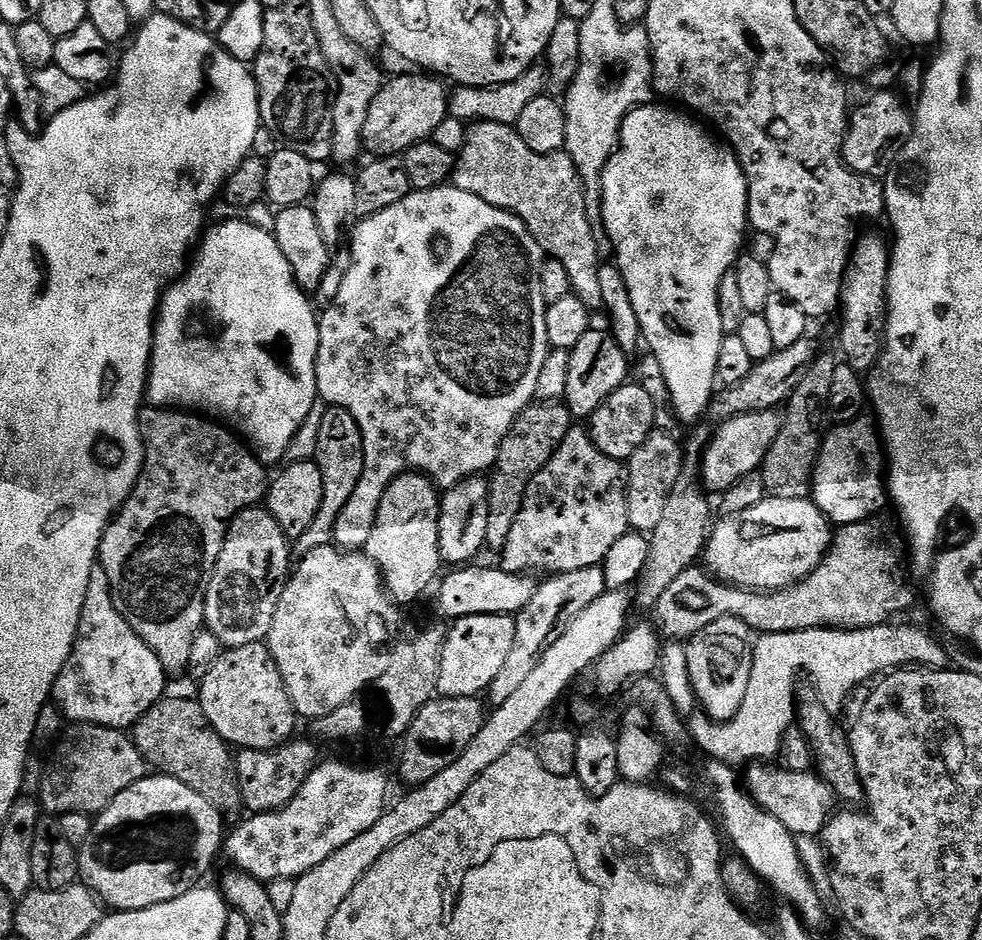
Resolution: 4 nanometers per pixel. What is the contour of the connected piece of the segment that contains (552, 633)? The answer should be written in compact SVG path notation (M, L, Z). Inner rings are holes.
M600 566L552 574L545 580L548 581L537 587L534 598L530 598L530 602L526 602L526 606L515 617L514 644L498 678L494 678L487 690L486 700L489 705L495 706L509 700L533 672L534 666L538 666L541 654L551 644L558 642L558 638L562 638L562 630L566 630L566 626L570 626L570 622L574 622L574 618L578 618L578 614L582 614L582 610L586 610L586 606L590 606L590 602L594 602L594 598L601 596L608 588L603 567Z

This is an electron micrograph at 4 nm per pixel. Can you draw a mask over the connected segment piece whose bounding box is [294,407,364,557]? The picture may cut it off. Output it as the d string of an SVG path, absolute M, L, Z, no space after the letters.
M329 407L318 431L318 446L314 457L316 465L322 470L322 506L318 514L314 514L314 522L306 534L294 541L294 552L297 557L310 554L310 550L318 550L322 546L332 544L336 535L338 514L342 514L346 502L350 502L350 494L358 487L364 469L364 443L358 422L345 408Z

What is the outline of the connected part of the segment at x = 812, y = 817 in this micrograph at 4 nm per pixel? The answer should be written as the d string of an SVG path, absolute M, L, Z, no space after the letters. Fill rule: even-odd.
M752 762L747 765L748 773L742 776L742 784L748 796L759 808L774 814L774 818L778 818L778 822L782 822L793 836L819 837L838 808L834 790L830 790L827 782L815 771L795 772L787 766L775 768L774 764Z

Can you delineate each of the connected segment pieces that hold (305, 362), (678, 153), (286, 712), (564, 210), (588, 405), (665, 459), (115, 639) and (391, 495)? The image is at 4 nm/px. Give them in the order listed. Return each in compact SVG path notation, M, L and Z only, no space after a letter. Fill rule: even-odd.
M239 218L220 222L212 227L203 233L184 275L176 283L168 285L161 299L158 319L154 325L152 367L148 369L146 400L154 408L187 410L193 414L203 413L205 417L215 418L227 425L229 429L239 433L254 449L261 464L271 466L271 464L277 463L276 465L279 465L284 460L284 455L294 434L298 434L298 426L302 426L302 422L306 422L311 407L318 399L316 391L316 359L320 341L318 312L312 309L312 304L308 301L311 299L297 284L294 274L290 270L290 262L286 262L273 233L258 230L258 226Z
M649 102L629 112L620 127L620 142L616 145L616 151L608 161L607 168L604 169L603 178L600 179L598 211L604 215L604 228L608 231L608 240L612 243L613 250L616 251L616 264L620 267L621 274L624 275L622 286L628 291L627 301L632 309L632 315L640 323L643 339L652 347L652 352L656 355L657 362L660 363L660 372L664 375L664 384L668 387L672 408L676 411L678 419L695 425L697 423L695 420L707 413L708 405L712 403L714 393L718 388L716 382L718 350L722 350L722 342L726 335L722 326L722 318L718 314L718 290L722 286L722 278L726 278L726 274L733 271L734 265L741 255L740 247L744 244L744 228L749 227L748 179L744 168L740 165L740 159L731 147L720 148L721 141L703 123L697 122L695 119L687 120L683 116L683 114L685 115L683 111L672 108L659 108L656 102Z
M267 643L227 649L199 684L198 699L210 726L233 749L274 750L297 735L296 708Z
M482 120L467 129L464 147L456 156L454 184L482 198L482 202L490 202L490 206L513 212L536 239L536 248L560 260L568 271L571 291L589 309L596 310L605 303L605 285L600 284L600 248L588 217L590 205L584 197L580 171L567 152L538 154L522 142L513 125Z
M589 330L586 334L582 334L581 340L570 350L572 365L570 378L566 378L566 394L563 403L567 404L573 417L576 418L592 417L598 410L598 406L602 406L602 402L606 402L606 398L614 394L614 390L618 390L630 380L628 376L629 353L620 345L620 341L612 335L611 331L596 331Z
M660 430L653 431L651 436L634 450L634 454L626 462L628 473L628 527L633 532L651 534L654 526L662 518L666 507L666 498L670 498L670 490L674 490L674 482L678 482L680 472L684 468L685 449L672 436Z
M97 566L90 574L90 586L86 586L86 602L72 653L52 687L55 707L59 708L72 724L97 724L128 730L144 717L146 710L153 708L159 700L165 699L164 679L166 673L162 662L158 662L158 654L154 654L154 650L150 650L150 646L146 646L146 642L138 638L130 622L122 618L122 614L114 606L110 582L103 568Z
M412 470L405 472L402 476L397 476L392 481L392 485L384 491L382 502L378 506L376 521L370 530L366 554L380 568L380 575L384 577L384 586L397 605L414 603L428 587L431 589L437 583L441 575L442 561L438 550L440 498L441 493L437 485L429 477Z

